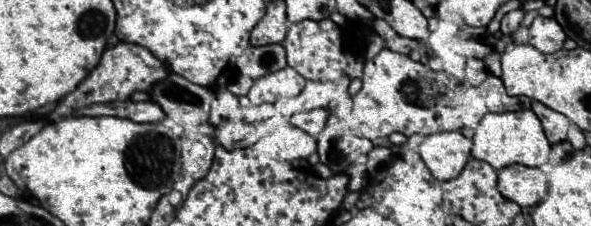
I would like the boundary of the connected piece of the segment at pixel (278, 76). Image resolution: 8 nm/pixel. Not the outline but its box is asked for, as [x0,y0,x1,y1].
[247,66,305,104]

